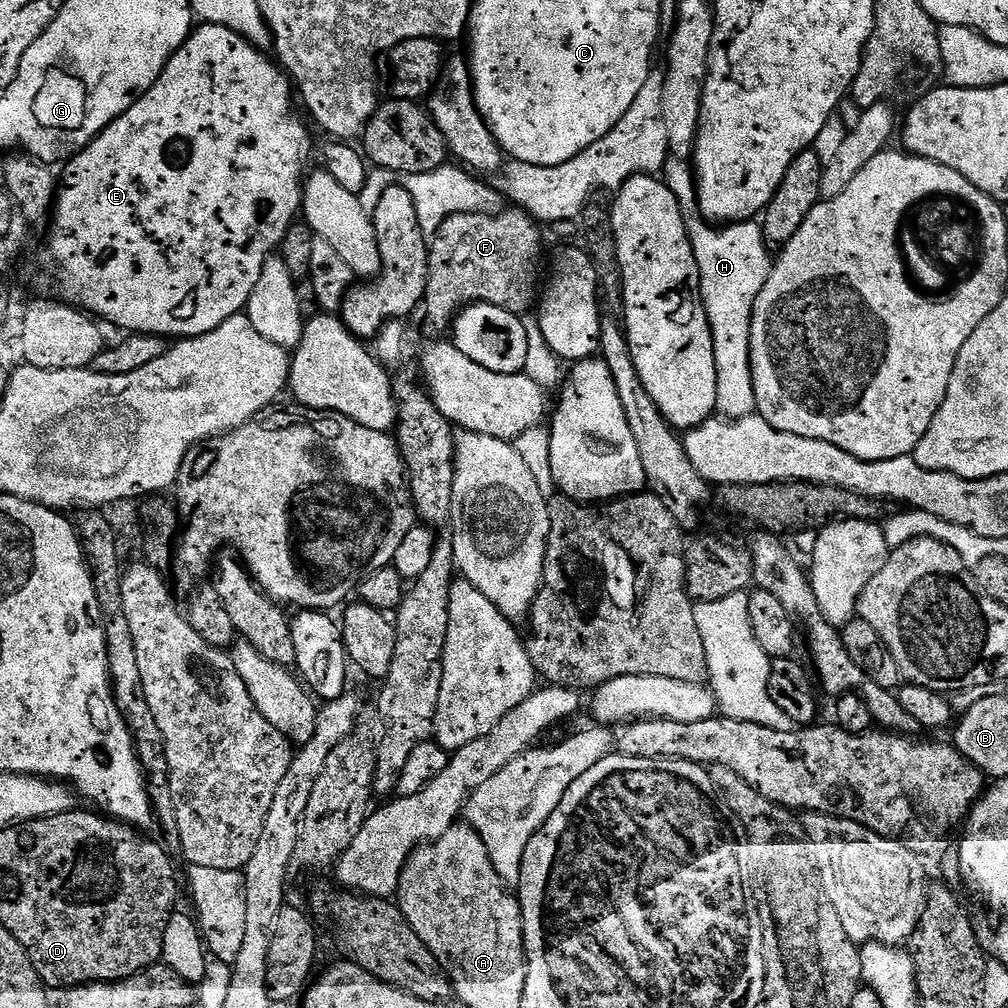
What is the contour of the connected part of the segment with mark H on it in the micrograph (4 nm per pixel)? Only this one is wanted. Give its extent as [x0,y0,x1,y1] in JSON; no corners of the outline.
[662,159,774,418]

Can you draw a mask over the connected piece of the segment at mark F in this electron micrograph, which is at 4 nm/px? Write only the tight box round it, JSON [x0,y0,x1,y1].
[422,210,544,329]

